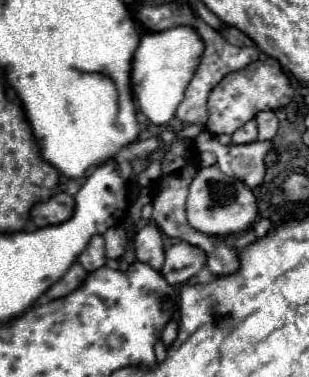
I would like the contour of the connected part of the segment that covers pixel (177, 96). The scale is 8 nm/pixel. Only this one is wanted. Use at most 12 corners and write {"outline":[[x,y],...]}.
{"outline":[[189,27],[145,33],[131,81],[139,111],[167,125],[199,63]]}

